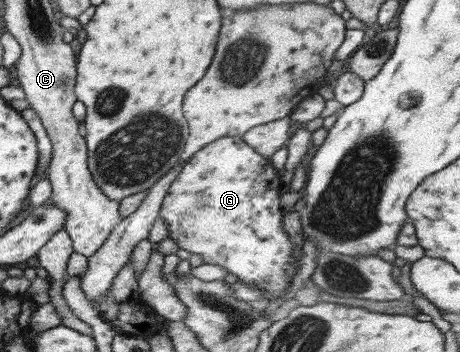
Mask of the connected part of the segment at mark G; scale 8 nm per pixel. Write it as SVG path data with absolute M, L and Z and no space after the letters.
M241 136L221 137L199 149L184 163L163 199L159 217L168 224L168 238L173 239L179 249L186 249L190 255L201 255L204 263L220 265L239 281L257 285L276 298L287 291L299 265L293 254L294 242L284 229L281 187L279 172L269 158L250 147Z

